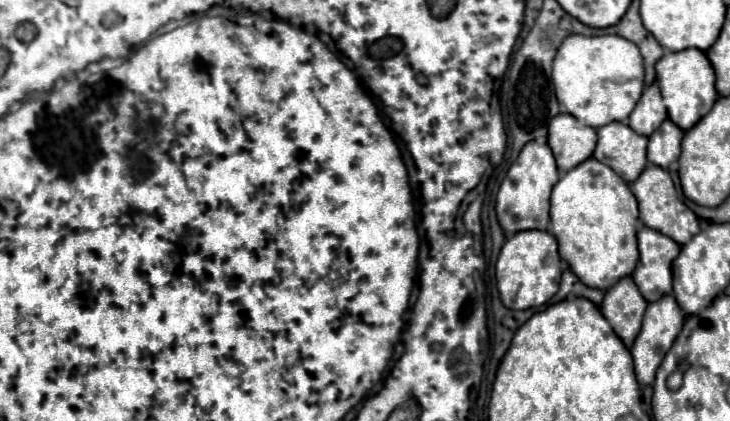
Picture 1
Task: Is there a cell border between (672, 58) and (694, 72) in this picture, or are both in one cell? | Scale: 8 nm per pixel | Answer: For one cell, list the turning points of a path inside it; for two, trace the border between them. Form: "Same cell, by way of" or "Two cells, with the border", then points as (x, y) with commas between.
Same cell, by way of (682, 64)

